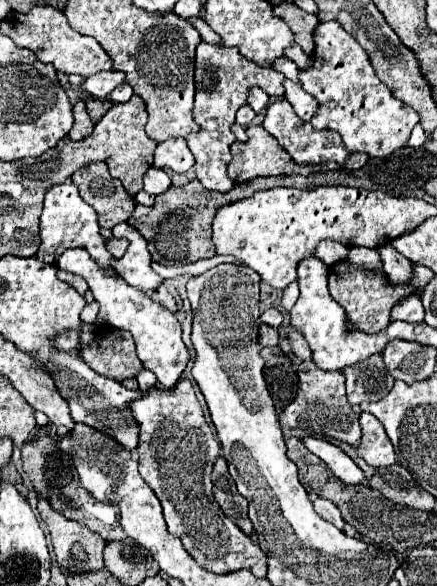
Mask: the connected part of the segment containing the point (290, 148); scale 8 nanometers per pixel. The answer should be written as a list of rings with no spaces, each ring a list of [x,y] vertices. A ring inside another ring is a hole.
[[[279,99],[267,107],[263,127],[267,129],[269,135],[273,135],[279,141],[279,145],[295,159],[295,163],[303,163],[303,165],[317,165],[317,163],[329,163],[329,161],[343,163],[345,157],[349,157],[349,151],[345,149],[339,133],[313,129],[311,123],[301,121],[295,115],[295,111],[293,111],[293,107],[289,107],[287,99]]]

